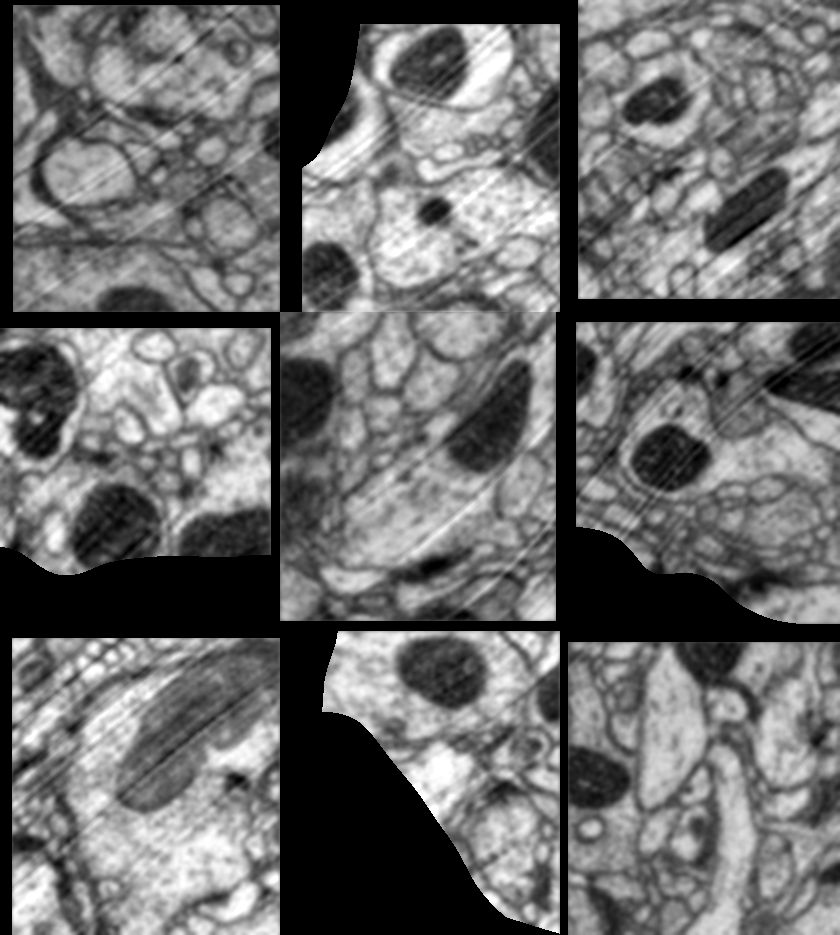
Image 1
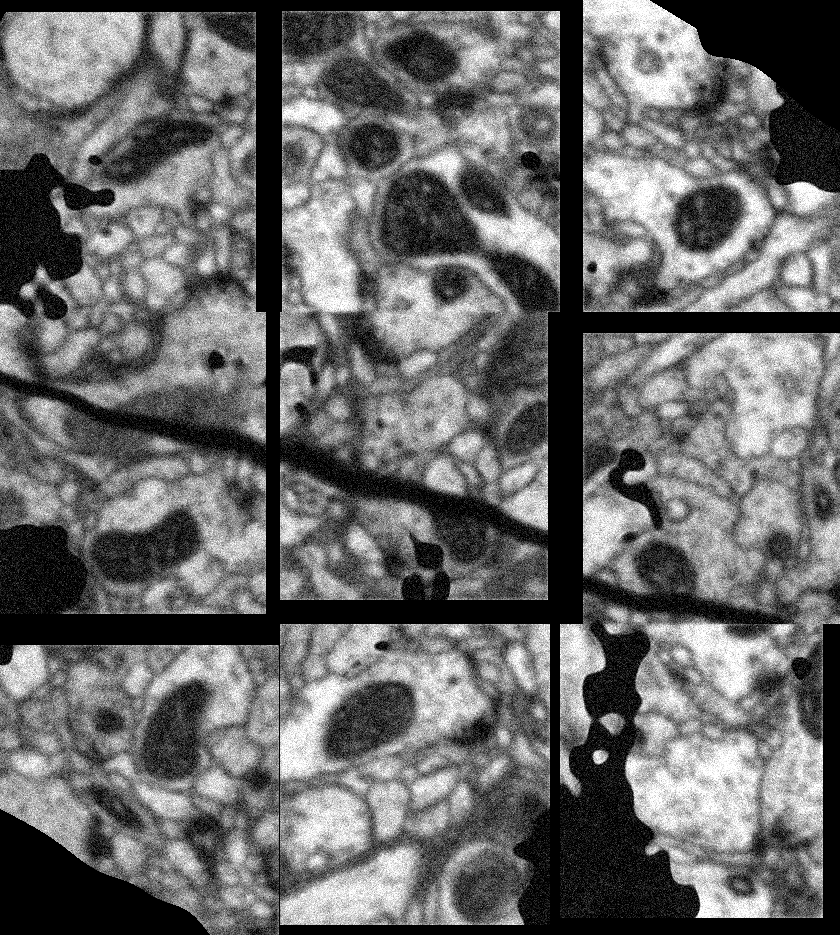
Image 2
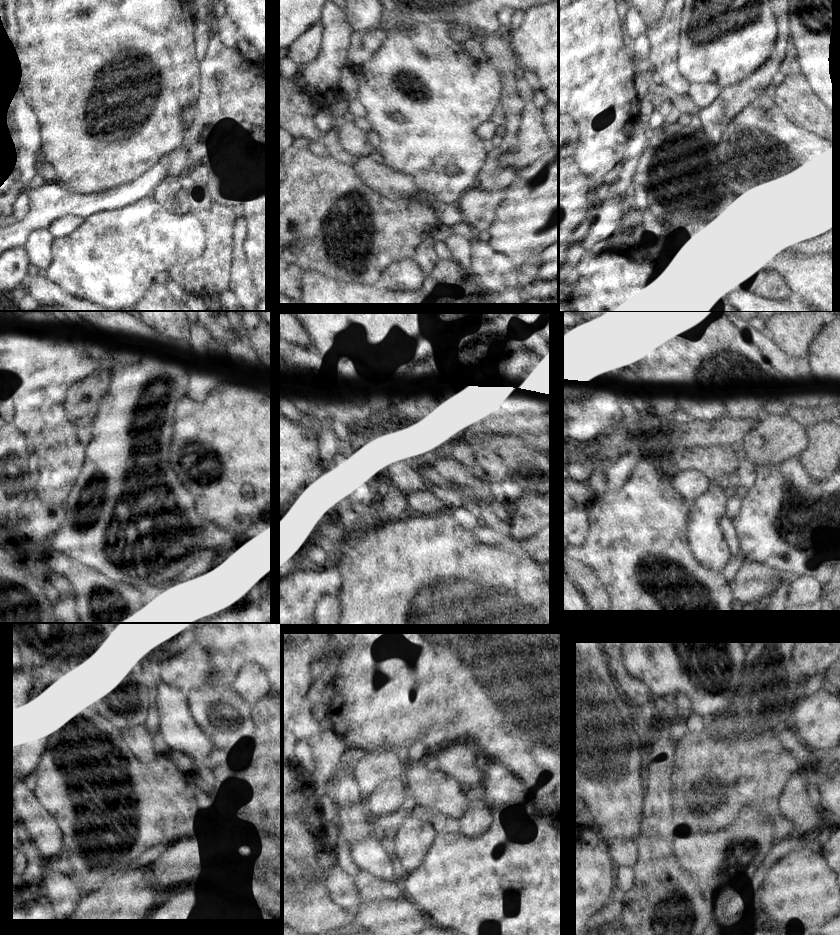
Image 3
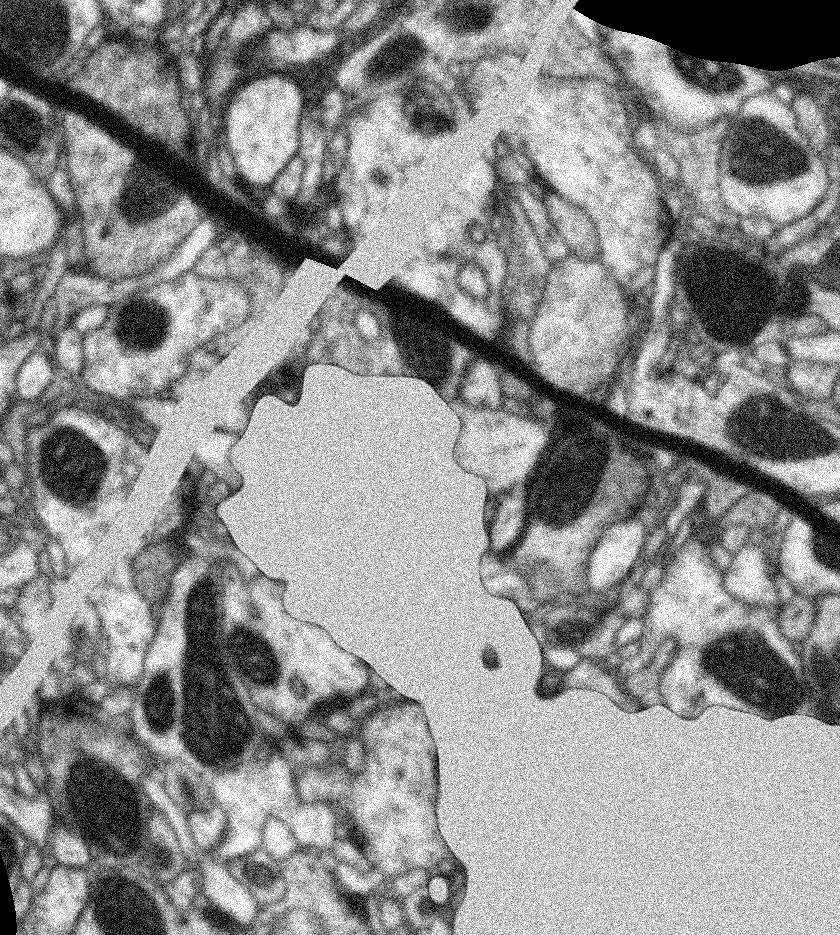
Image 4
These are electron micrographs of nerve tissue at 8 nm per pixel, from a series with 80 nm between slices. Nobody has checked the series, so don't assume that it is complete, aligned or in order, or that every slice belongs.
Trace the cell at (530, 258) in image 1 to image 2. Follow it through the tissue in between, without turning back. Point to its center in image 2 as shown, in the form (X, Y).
(648, 735)

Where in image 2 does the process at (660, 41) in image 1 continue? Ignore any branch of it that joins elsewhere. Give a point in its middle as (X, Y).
(215, 785)

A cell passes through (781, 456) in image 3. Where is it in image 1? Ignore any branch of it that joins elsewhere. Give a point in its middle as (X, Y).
(595, 110)

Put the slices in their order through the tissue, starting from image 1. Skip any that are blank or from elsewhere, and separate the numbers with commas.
1, 4, 3, 2

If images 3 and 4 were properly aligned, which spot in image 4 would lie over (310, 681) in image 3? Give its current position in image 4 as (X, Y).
(339, 814)

